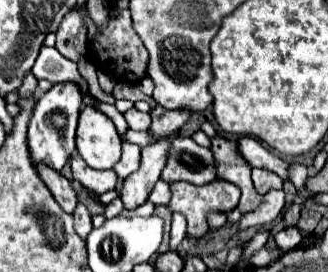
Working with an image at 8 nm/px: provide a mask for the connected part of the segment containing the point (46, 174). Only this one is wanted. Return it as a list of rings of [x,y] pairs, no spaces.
[[[37,165],[37,173],[43,179],[43,183],[49,187],[49,191],[53,193],[55,201],[61,205],[61,209],[65,213],[73,213],[77,207],[77,193],[73,191],[71,183],[61,173],[49,169],[47,165]]]

